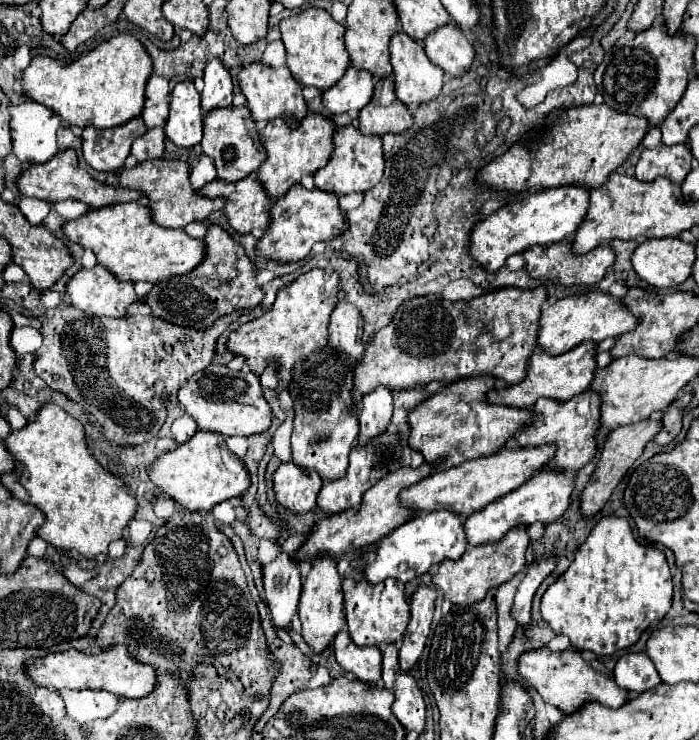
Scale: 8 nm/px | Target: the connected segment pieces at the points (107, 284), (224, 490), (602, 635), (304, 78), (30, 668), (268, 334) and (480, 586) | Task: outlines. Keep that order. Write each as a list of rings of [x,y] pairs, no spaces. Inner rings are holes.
[[[103,265],[79,269],[67,281],[67,297],[75,309],[99,317],[125,317],[125,307],[137,299],[133,283],[115,279]]]
[[[197,431],[187,443],[181,443],[177,449],[159,455],[149,469],[149,477],[167,497],[171,497],[181,507],[205,513],[225,499],[239,497],[251,485],[249,473],[243,463],[239,459],[237,463],[233,463],[233,453],[229,453],[223,435],[209,431]],[[227,455],[229,465],[225,463]]]
[[[603,517],[579,547],[569,569],[547,587],[541,599],[541,615],[557,635],[567,635],[571,645],[579,651],[593,651],[599,657],[613,655],[621,649],[635,645],[641,633],[657,619],[663,619],[671,609],[673,581],[667,559],[661,551],[653,549],[653,559],[645,557],[645,547],[633,539],[631,527],[621,517]]]
[[[309,7],[293,17],[281,21],[281,39],[287,49],[287,67],[297,83],[303,87],[313,85],[321,91],[337,85],[349,67],[349,55],[345,49],[345,27],[337,23],[325,9]]]
[[[113,645],[97,655],[85,655],[83,651],[69,649],[63,653],[49,653],[35,663],[27,665],[27,677],[41,687],[51,689],[101,689],[117,697],[137,699],[147,695],[155,687],[155,671],[149,665],[137,663],[125,645]]]
[[[313,269],[301,275],[297,281],[277,293],[273,309],[233,331],[229,335],[227,349],[233,355],[245,357],[249,369],[255,375],[261,375],[271,361],[277,367],[285,367],[291,371],[299,361],[305,361],[313,351],[327,345],[329,315],[339,301],[337,289],[339,275],[331,269]]]
[[[515,527],[501,539],[499,543],[493,545],[481,545],[481,547],[469,547],[461,559],[457,561],[445,561],[439,565],[439,569],[433,575],[433,585],[439,587],[445,595],[455,605],[471,605],[481,599],[485,599],[489,589],[499,587],[501,583],[509,581],[515,577],[525,567],[525,553],[529,545],[529,535],[525,533],[523,527]]]

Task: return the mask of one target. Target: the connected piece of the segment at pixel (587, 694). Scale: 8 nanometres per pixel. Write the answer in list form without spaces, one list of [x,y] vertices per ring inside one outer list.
[[[541,647],[525,651],[517,661],[517,671],[527,687],[533,687],[545,703],[555,705],[561,713],[571,713],[589,701],[597,701],[611,709],[617,709],[627,701],[627,691],[621,691],[617,683],[613,683],[613,673],[607,671],[605,665],[597,659],[593,667],[575,649],[549,651],[547,647]]]

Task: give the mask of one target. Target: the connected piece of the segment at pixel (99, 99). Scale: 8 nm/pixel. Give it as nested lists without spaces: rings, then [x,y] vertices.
[[[123,33],[123,35],[117,35],[117,37],[101,43],[97,49],[93,49],[85,57],[77,59],[75,63],[63,63],[57,59],[45,57],[45,55],[35,55],[31,59],[29,67],[21,73],[19,85],[21,85],[25,97],[49,107],[67,125],[77,125],[77,127],[91,125],[97,129],[107,129],[107,127],[117,127],[141,113],[145,83],[147,83],[149,75],[151,75],[151,57],[147,55],[145,47],[133,35]]]

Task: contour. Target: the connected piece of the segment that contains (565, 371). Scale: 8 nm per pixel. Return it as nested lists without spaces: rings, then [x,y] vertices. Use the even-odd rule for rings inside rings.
[[[593,341],[581,343],[575,349],[567,351],[567,355],[557,355],[557,357],[551,357],[549,353],[535,351],[529,357],[527,377],[521,383],[517,383],[517,385],[505,387],[503,391],[497,391],[497,389],[489,391],[487,393],[487,401],[495,403],[495,405],[505,405],[505,407],[517,407],[517,409],[533,407],[533,403],[539,397],[549,397],[549,399],[555,399],[555,401],[569,401],[571,397],[575,397],[575,395],[583,393],[585,389],[589,389],[589,385],[593,381],[593,371],[597,367],[595,353],[597,351],[595,351],[595,343]]]

